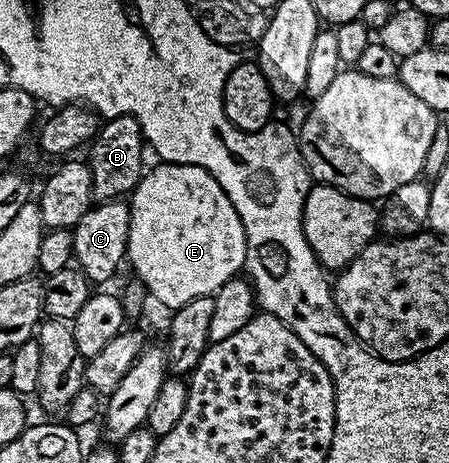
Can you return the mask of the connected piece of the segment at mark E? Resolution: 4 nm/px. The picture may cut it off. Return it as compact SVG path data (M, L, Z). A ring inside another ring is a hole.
M159 162L158 167L154 167L143 174L141 181L136 185L136 189L129 196L130 205L130 228L128 229L128 245L126 253L128 263L134 266L137 282L146 288L151 300L159 299L164 306L169 309L177 309L188 305L188 301L196 301L205 295L213 295L220 290L229 279L235 278L246 266L246 230L232 205L232 201L224 193L222 186L203 167L196 165L180 165L179 163Z

